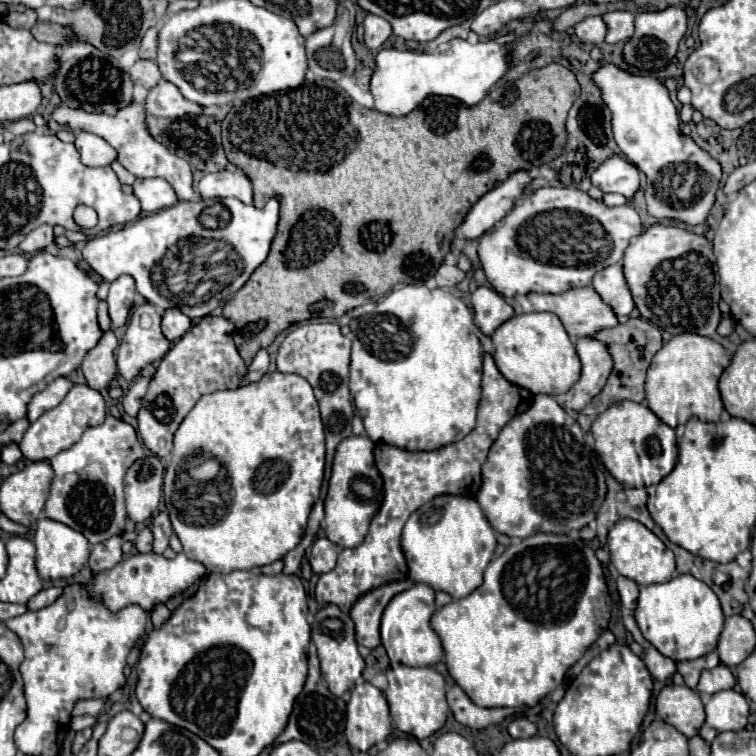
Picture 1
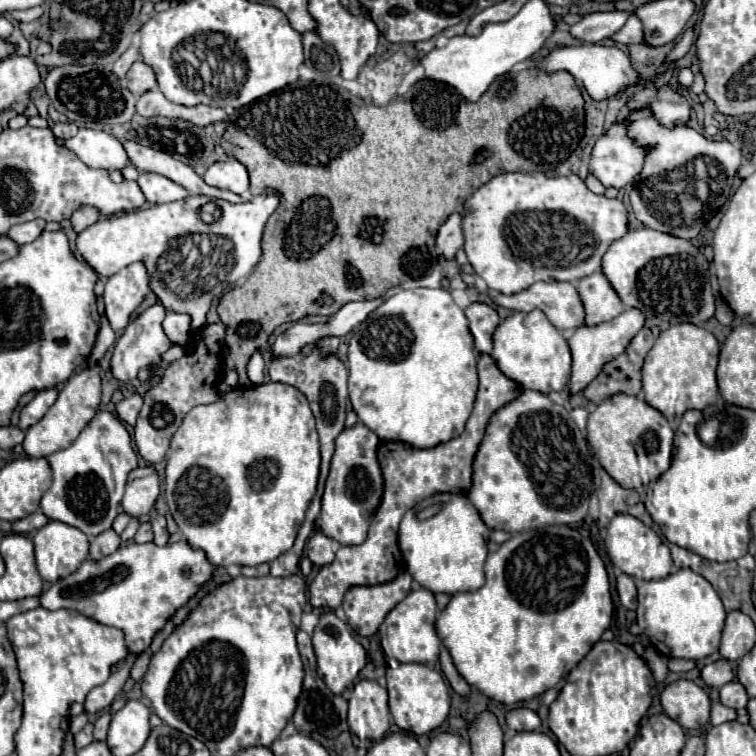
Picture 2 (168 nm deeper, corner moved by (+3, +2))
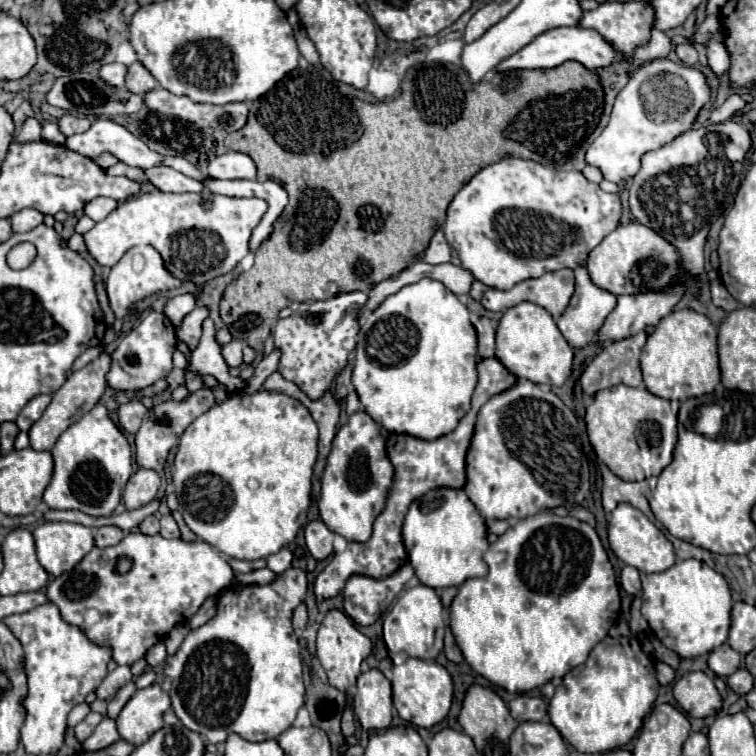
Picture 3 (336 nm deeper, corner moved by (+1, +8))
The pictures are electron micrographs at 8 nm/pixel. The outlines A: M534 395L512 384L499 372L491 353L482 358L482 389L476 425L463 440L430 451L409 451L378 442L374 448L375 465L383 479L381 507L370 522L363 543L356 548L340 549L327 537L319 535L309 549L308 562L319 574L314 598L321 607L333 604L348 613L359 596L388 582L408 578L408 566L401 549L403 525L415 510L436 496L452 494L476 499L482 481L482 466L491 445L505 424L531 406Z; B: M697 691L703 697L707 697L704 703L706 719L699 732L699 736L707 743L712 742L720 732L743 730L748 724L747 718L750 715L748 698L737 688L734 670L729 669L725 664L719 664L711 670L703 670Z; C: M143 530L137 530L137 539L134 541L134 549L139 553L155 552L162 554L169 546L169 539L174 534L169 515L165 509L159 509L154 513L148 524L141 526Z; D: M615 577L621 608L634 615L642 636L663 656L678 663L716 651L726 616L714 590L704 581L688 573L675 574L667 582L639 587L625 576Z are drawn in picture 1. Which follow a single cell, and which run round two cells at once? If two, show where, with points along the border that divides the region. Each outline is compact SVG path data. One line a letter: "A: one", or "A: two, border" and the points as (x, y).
A: two, border (340, 549), (337, 554), (336, 564), (329, 571), (325, 571), (320, 575)
B: two, border (736, 688), (722, 689), (706, 696)
C: two, border (148, 523), (153, 536), (152, 550)
D: two, border (640, 587), (636, 600), (632, 612)

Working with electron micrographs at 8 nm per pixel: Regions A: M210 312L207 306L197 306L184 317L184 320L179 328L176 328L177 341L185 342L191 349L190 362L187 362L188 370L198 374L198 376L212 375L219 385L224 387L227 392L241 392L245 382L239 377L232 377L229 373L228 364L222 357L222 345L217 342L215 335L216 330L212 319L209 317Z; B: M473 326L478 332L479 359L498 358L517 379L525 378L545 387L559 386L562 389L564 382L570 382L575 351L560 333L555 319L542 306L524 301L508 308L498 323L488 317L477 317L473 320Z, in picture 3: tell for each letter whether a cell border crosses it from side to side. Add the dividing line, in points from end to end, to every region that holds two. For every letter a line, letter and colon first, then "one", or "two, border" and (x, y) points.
A: two, border (209, 317), (202, 323), (200, 340), (193, 351)
B: two, border (496, 323), (494, 331), (495, 356)

